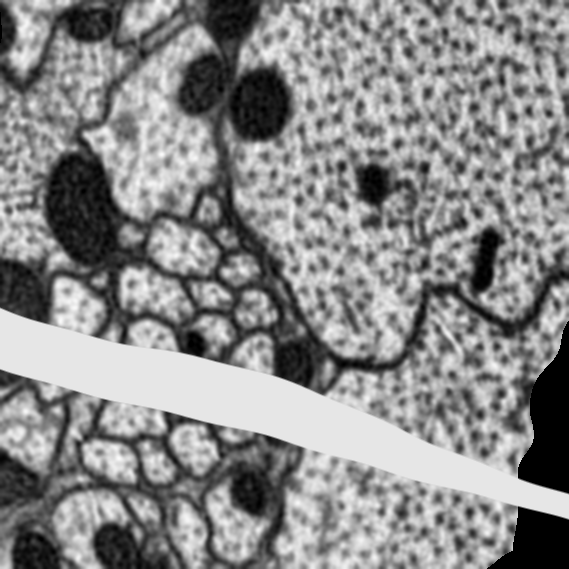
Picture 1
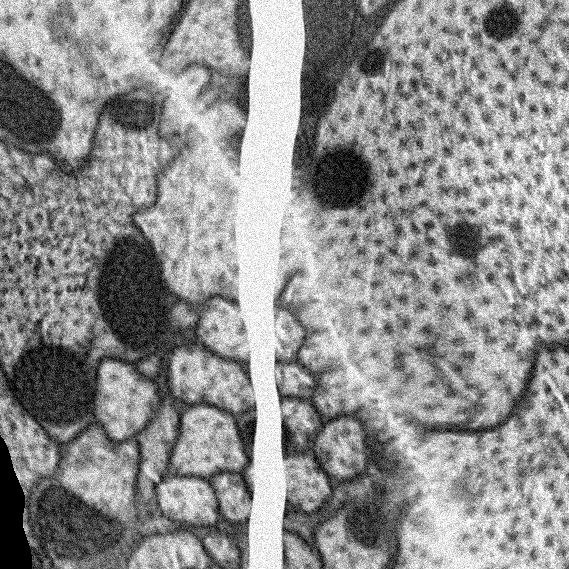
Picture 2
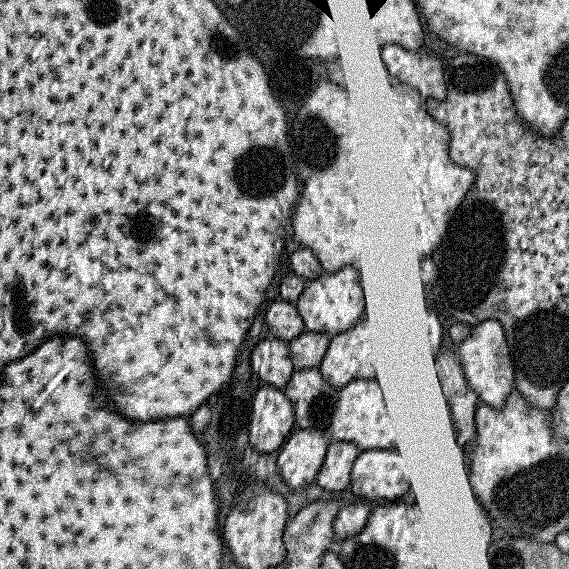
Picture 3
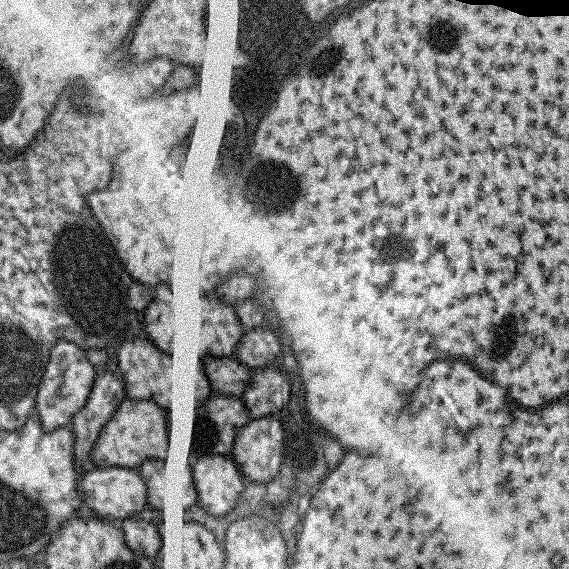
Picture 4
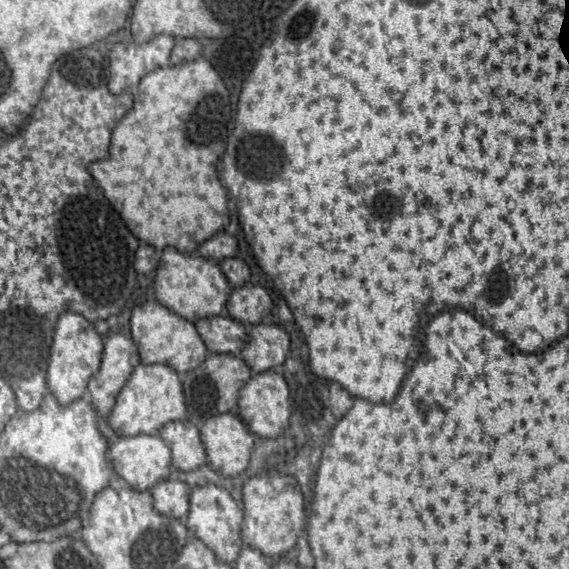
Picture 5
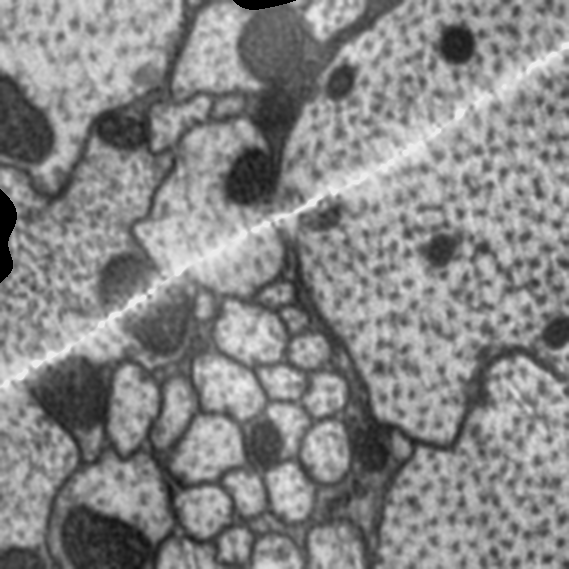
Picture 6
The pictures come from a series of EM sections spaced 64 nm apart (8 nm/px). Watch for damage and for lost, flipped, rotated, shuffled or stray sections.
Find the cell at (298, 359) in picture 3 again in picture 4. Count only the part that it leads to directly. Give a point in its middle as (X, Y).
(226, 375)

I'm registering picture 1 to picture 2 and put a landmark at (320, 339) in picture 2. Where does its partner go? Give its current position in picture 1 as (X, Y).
(237, 260)

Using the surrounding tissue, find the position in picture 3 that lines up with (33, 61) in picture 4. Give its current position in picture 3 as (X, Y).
(533, 44)

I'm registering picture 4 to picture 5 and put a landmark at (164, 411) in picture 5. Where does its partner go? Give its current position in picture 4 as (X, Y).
(144, 447)

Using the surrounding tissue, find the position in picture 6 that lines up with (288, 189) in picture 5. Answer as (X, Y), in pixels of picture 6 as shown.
(346, 234)

